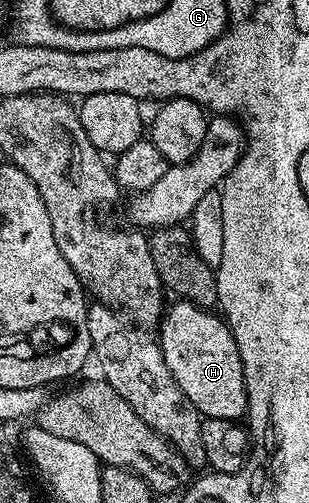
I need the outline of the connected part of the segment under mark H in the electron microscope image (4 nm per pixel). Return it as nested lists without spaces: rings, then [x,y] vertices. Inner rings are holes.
[[[178,300],[163,311],[156,339],[162,347],[164,362],[172,378],[176,378],[176,386],[184,390],[184,398],[192,402],[199,414],[206,418],[241,421],[248,409],[240,350],[225,319],[214,314],[213,311],[189,304],[187,300]]]

